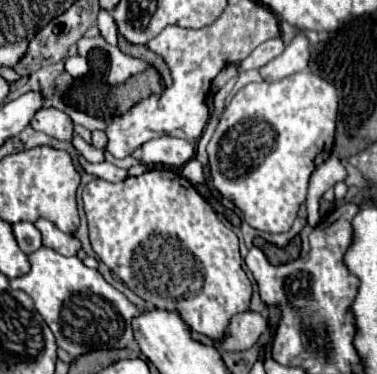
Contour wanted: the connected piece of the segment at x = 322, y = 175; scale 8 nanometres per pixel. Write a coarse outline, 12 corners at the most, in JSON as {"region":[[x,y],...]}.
{"region":[[336,156],[312,172],[306,197],[307,223],[321,221],[322,194],[346,178]]}

